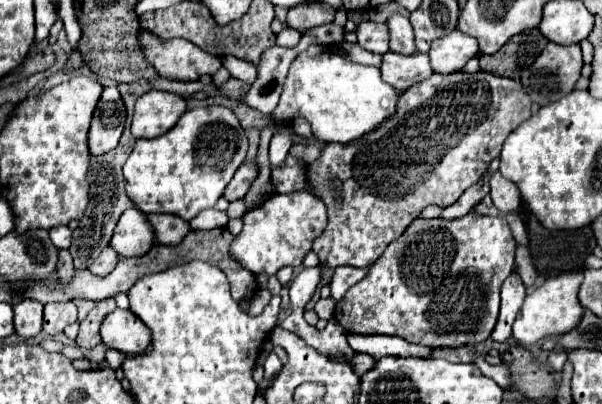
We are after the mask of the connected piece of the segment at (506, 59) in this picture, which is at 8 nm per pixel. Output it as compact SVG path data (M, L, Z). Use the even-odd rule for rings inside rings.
M538 28L522 32L514 38L510 38L508 44L504 44L500 48L500 52L496 52L492 56L482 54L480 70L520 80L520 72L534 64L534 58L540 56L540 52L544 50L546 44L548 44L548 40L540 34Z

